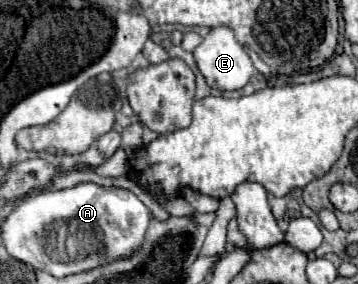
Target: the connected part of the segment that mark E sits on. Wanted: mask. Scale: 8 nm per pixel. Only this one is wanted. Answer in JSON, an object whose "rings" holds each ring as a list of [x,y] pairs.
{"rings":[[[217,26],[217,28],[211,28],[211,32],[197,32],[201,38],[204,38],[204,34],[206,33],[207,36],[205,36],[205,40],[203,40],[203,42],[201,40],[201,44],[199,44],[195,50],[191,50],[191,53],[193,53],[195,62],[197,62],[197,72],[203,74],[203,78],[207,80],[209,86],[221,88],[221,90],[237,90],[237,88],[243,88],[243,86],[249,82],[249,78],[251,78],[251,74],[253,74],[253,70],[255,70],[253,64],[258,72],[266,77],[277,74],[277,72],[273,72],[273,70],[261,60],[261,56],[259,56],[257,52],[253,52],[253,50],[247,48],[247,46],[244,46],[245,50],[243,50],[243,46],[235,40],[235,34],[233,34],[231,28],[227,28],[227,26]]]}

